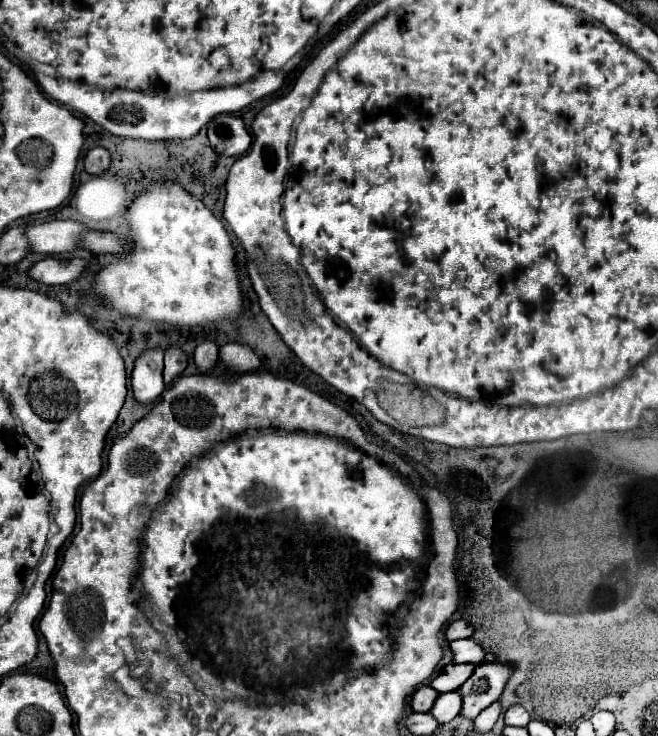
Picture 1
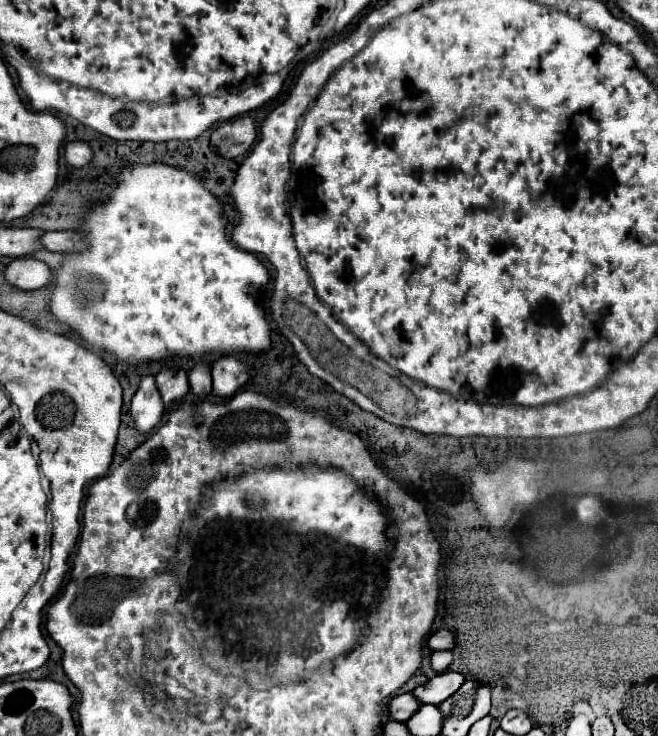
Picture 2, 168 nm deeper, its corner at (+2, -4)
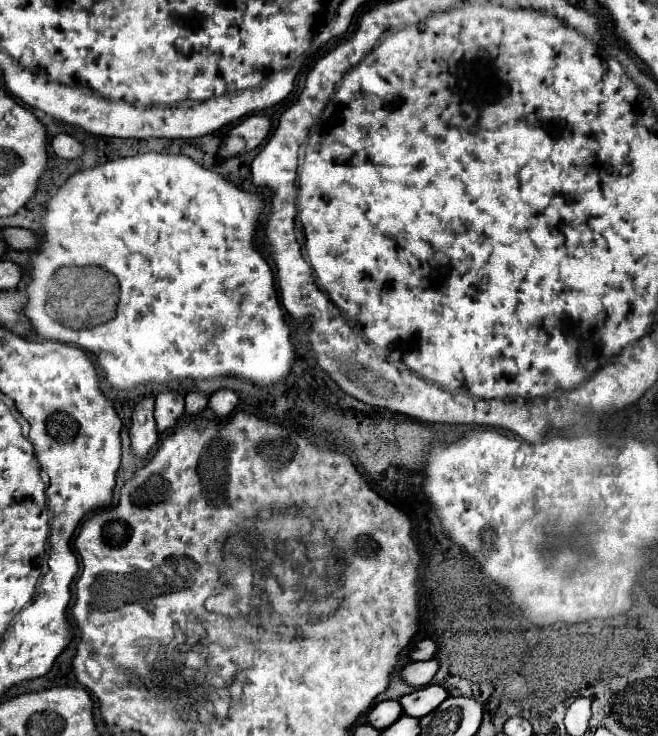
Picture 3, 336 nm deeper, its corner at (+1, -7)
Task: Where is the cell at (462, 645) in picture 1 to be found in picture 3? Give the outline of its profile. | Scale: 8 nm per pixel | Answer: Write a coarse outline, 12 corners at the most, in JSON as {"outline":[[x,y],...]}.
{"outline":[[413,662],[401,670],[411,686],[427,686],[439,670],[439,662]]}

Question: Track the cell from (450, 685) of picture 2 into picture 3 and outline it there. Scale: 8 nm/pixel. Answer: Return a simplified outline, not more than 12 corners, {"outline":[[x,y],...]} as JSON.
{"outline":[[429,684],[403,696],[407,716],[423,718],[433,712],[449,690]]}

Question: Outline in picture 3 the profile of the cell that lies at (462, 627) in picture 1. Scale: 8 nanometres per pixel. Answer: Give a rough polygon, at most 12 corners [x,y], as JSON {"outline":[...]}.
{"outline":[[431,638],[417,642],[411,660],[431,660],[437,644]]}

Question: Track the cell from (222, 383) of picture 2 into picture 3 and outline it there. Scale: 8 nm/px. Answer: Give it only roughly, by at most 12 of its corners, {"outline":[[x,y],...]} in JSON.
{"outline":[[221,388],[209,396],[209,408],[219,418],[235,410],[237,392]]}

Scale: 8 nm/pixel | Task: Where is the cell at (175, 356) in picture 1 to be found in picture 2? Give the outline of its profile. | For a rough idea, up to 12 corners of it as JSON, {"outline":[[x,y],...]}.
{"outline":[[164,369],[156,387],[168,411],[190,391],[186,371]]}

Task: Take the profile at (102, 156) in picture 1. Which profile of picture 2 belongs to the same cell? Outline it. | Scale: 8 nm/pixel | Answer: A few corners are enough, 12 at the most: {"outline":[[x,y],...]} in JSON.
{"outline":[[84,141],[64,147],[64,157],[74,167],[92,159],[92,149]]}

